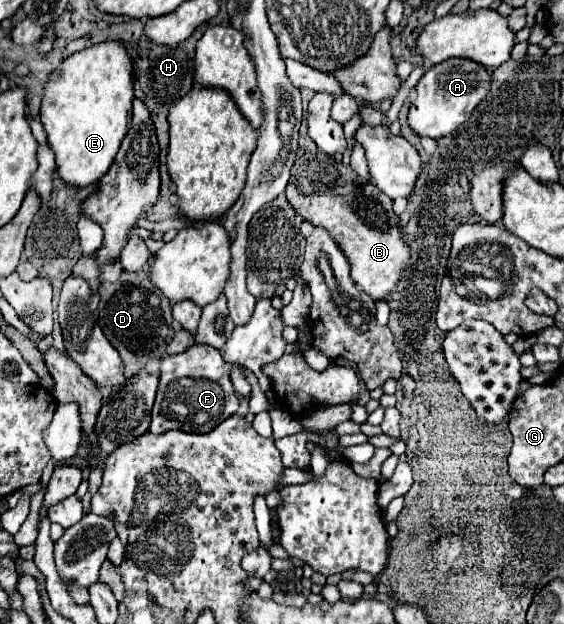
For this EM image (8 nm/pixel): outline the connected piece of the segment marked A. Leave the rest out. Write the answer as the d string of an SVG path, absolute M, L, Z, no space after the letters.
M450 59L430 67L416 85L416 97L408 109L408 125L418 137L440 139L456 131L490 91L490 71L468 59Z

